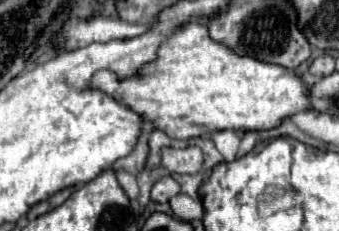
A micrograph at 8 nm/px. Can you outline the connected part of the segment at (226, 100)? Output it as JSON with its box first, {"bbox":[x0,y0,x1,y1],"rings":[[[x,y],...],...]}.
{"bbox":[89,22,309,140],"rings":[[[199,22],[181,24],[167,40],[159,44],[157,58],[153,62],[143,64],[135,76],[119,78],[111,70],[99,70],[93,74],[89,88],[107,92],[107,96],[137,112],[143,122],[151,122],[157,130],[163,130],[167,136],[183,140],[217,130],[269,130],[279,126],[283,118],[301,110],[309,110],[309,86],[303,84],[293,70],[275,64],[265,64],[255,58],[241,58],[237,54],[231,54],[231,50],[227,50],[223,44],[211,42],[207,28]]]}

